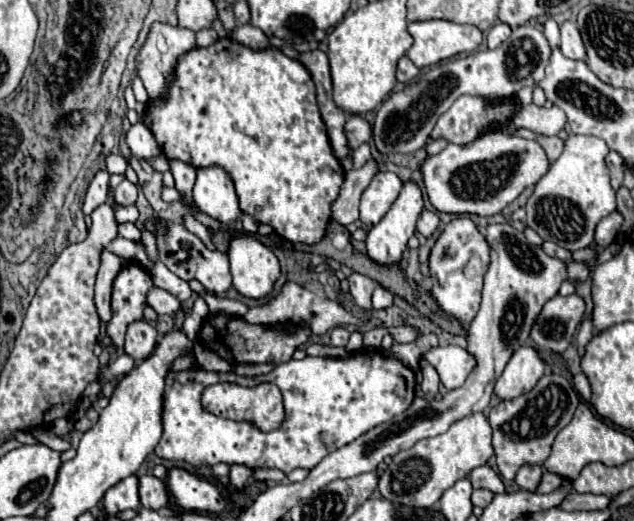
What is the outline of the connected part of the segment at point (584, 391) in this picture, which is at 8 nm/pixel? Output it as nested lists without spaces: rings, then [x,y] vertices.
[[[580,372],[580,374],[574,376],[572,382],[574,382],[574,388],[580,392],[580,396],[588,402],[588,400],[590,400],[590,384],[588,384],[588,378]]]

